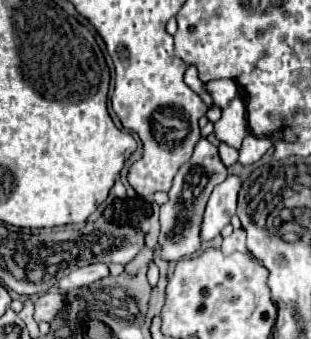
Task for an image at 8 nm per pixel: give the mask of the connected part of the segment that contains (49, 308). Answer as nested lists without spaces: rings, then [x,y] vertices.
[[[46,292],[46,294],[38,296],[36,312],[34,312],[36,322],[52,322],[58,316],[58,312],[64,308],[64,304],[66,304],[66,294]]]

